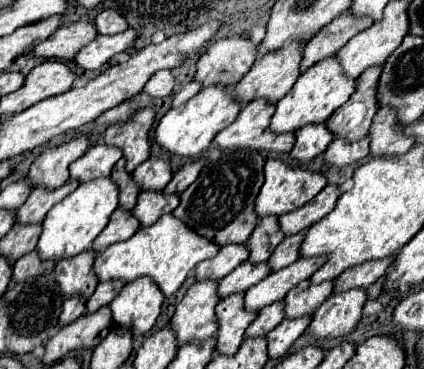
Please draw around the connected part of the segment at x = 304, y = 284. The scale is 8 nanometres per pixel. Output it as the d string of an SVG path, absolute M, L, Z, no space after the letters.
M309 279L301 281L285 297L285 317L297 319L303 315L313 315L319 309L319 305L333 293L333 287L335 279L321 285L315 285Z

